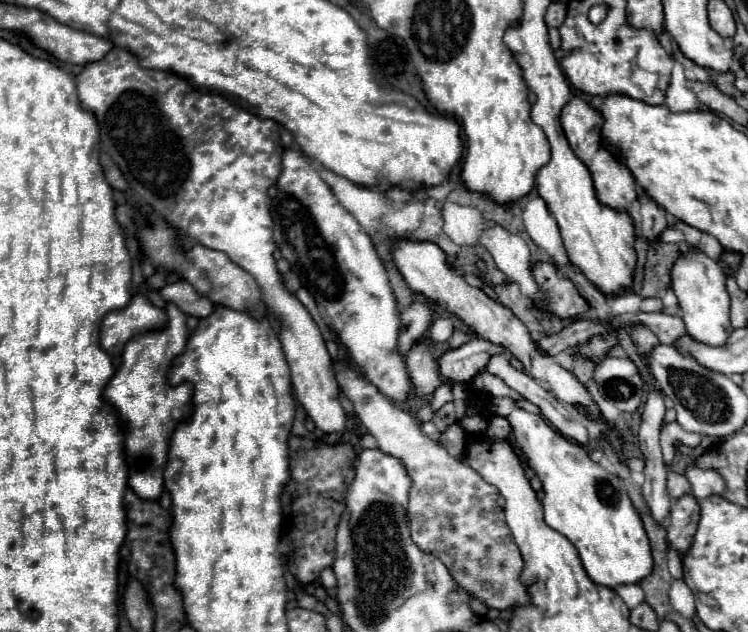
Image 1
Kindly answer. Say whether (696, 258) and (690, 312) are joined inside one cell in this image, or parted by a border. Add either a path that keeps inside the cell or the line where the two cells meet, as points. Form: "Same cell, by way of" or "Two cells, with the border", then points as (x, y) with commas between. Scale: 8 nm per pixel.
Same cell, by way of (691, 285)

